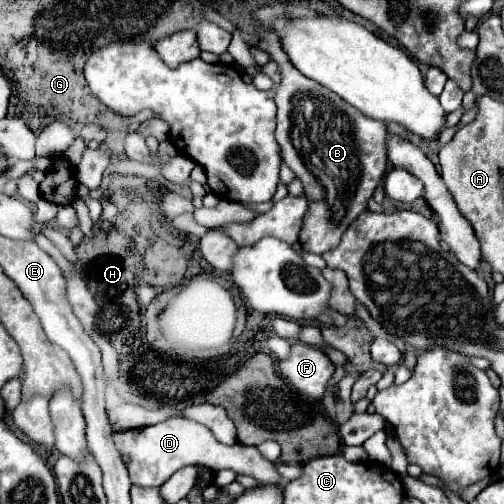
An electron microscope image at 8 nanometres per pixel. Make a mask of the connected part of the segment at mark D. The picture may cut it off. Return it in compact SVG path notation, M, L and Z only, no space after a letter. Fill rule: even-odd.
M172 417L162 423L150 425L150 427L140 427L140 429L130 429L130 431L120 431L112 435L116 441L116 449L122 453L122 457L128 459L128 471L132 477L132 485L140 487L160 487L172 473L186 465L204 465L212 471L220 469L234 469L236 473L250 475L260 483L282 483L284 479L276 473L274 465L266 461L256 447L244 447L240 443L226 447L216 441L212 431L196 421L190 419L180 419Z

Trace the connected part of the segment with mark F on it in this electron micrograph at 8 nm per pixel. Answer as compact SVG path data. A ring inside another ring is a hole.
M292 343L290 355L278 361L277 367L295 391L316 401L324 399L336 371L334 363L322 353L322 349L304 343Z

